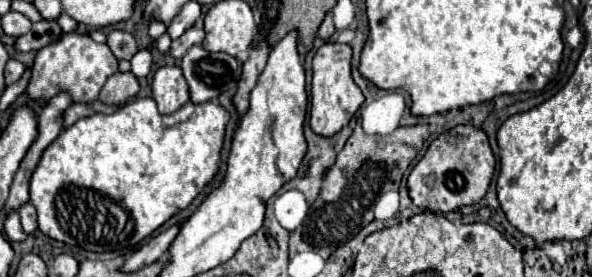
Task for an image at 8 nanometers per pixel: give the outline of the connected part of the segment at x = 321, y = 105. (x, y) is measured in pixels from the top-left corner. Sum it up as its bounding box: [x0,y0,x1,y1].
[309,43,363,137]

